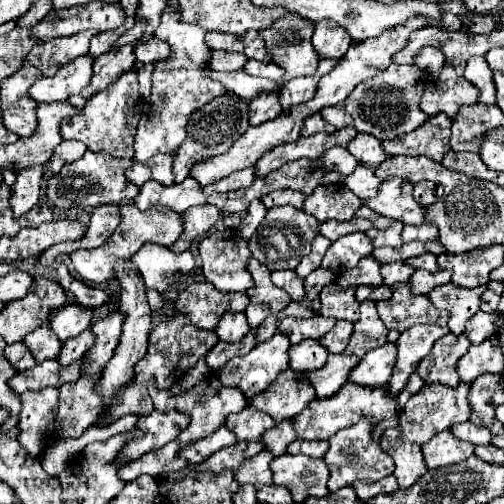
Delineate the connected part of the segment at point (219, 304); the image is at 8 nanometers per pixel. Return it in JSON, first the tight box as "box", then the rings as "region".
{"box":[175,282,249,330],"region":[[[195,282],[177,298],[175,310],[181,314],[187,314],[191,318],[191,322],[195,322],[195,326],[205,328],[205,330],[213,330],[225,312],[245,312],[247,304],[249,304],[249,298],[243,292],[223,294],[223,292],[215,290],[215,286],[211,286],[209,282]]]}

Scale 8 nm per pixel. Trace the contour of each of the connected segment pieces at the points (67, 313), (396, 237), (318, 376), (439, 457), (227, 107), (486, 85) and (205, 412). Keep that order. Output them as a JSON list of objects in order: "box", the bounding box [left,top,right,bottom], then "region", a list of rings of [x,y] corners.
[{"box":[49,302,93,342],"region":[[[71,302],[71,304],[63,306],[63,308],[53,316],[53,320],[49,322],[49,326],[51,326],[51,330],[59,336],[59,340],[65,342],[65,340],[75,338],[77,334],[81,334],[85,328],[89,328],[89,324],[91,324],[91,314],[93,314],[91,308],[77,306],[77,302]]]},{"box":[367,222,403,248],"region":[[[393,222],[387,230],[377,230],[377,228],[367,230],[367,236],[373,240],[373,246],[375,248],[379,248],[379,246],[399,248],[403,244],[401,230],[403,230],[403,222]]]},{"box":[307,354,359,398],"region":[[[329,354],[325,366],[307,374],[307,380],[313,384],[317,398],[329,398],[349,380],[349,374],[357,364],[359,358],[355,356]]]},{"box":[421,430,475,468],"region":[[[443,430],[443,432],[435,434],[435,438],[431,438],[431,442],[427,442],[421,448],[423,448],[427,468],[439,468],[439,466],[449,466],[449,464],[463,462],[475,450],[475,446],[455,438],[449,430]]]},{"box":[173,92,249,182],"region":[[[227,92],[221,98],[213,98],[211,102],[207,102],[207,106],[201,106],[201,110],[191,114],[189,124],[187,124],[187,138],[175,154],[175,160],[173,160],[175,182],[183,182],[189,176],[191,166],[199,158],[211,158],[215,154],[227,152],[233,146],[233,142],[245,134],[247,128],[249,128],[247,102],[233,92]]]},{"box":[463,58,495,104],"region":[[[471,58],[467,62],[465,74],[463,74],[471,84],[479,88],[479,102],[483,104],[495,104],[495,82],[493,82],[493,72],[487,66],[485,58]]]},{"box":[149,378,247,446],"region":[[[217,378],[201,380],[197,386],[193,386],[191,390],[187,390],[187,392],[181,394],[181,396],[173,396],[169,390],[157,390],[157,388],[155,388],[155,382],[151,380],[151,382],[149,382],[149,394],[151,394],[151,400],[153,400],[153,404],[155,404],[155,410],[165,412],[165,410],[173,410],[173,408],[175,408],[175,410],[183,410],[185,414],[191,416],[189,426],[187,426],[187,428],[179,434],[179,438],[177,438],[183,446],[189,444],[189,442],[193,442],[193,440],[199,440],[199,438],[209,436],[211,432],[215,432],[215,430],[225,422],[225,418],[227,418],[229,414],[239,412],[239,410],[243,410],[243,408],[247,406],[247,400],[243,398],[241,390],[227,388],[227,386],[223,386]]]}]

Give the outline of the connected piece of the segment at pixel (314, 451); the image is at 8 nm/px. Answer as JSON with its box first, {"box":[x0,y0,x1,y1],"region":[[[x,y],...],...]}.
{"box":[287,440,329,458],"region":[[[295,440],[293,444],[289,444],[287,452],[289,454],[305,454],[311,458],[323,458],[323,454],[327,452],[329,442],[327,440]]]}

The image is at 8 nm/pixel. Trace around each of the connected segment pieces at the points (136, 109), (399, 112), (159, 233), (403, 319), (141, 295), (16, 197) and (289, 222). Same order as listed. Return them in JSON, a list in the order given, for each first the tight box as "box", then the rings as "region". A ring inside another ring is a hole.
[{"box":[61,68,141,158],"region":[[[131,68],[105,90],[97,92],[87,100],[81,114],[65,118],[61,122],[63,140],[81,140],[93,152],[107,152],[117,158],[133,158],[133,138],[137,132],[137,122],[141,118],[141,96],[137,84],[137,70]]]},{"box":[321,64,427,140],"region":[[[391,64],[383,74],[359,84],[353,90],[353,94],[347,96],[337,106],[323,108],[321,116],[335,128],[347,128],[351,124],[357,132],[371,134],[379,140],[397,138],[419,128],[427,120],[427,114],[423,114],[423,110],[419,108],[423,90],[425,90],[425,74],[417,66]]]},{"box":[71,204,183,284],"region":[[[123,204],[119,210],[121,210],[121,224],[99,248],[77,250],[71,254],[71,262],[73,262],[75,270],[79,272],[81,280],[85,280],[87,284],[101,284],[101,282],[111,280],[113,264],[117,260],[131,258],[131,254],[135,254],[147,242],[171,246],[183,230],[183,220],[181,220],[183,214],[171,214],[171,210],[163,210],[163,206],[151,206],[151,210],[139,210],[139,208],[135,208],[135,204]]]},{"box":[377,284,449,332],"region":[[[409,284],[391,286],[391,292],[391,300],[377,302],[379,316],[389,330],[405,332],[415,324],[447,324],[449,314],[435,308],[427,296],[411,294]]]},{"box":[99,260,151,402],"region":[[[131,260],[127,262],[119,262],[119,266],[115,266],[115,278],[119,280],[119,304],[121,304],[121,312],[125,314],[125,322],[123,322],[123,334],[119,340],[119,346],[113,354],[113,358],[107,362],[105,370],[103,370],[103,378],[99,380],[99,394],[107,402],[111,402],[111,394],[115,394],[115,390],[119,390],[119,386],[127,386],[127,382],[131,382],[131,374],[135,368],[135,362],[139,362],[143,358],[143,354],[147,354],[147,336],[151,330],[151,308],[147,304],[147,296],[145,296],[145,284],[139,278],[139,274],[135,274],[135,266],[131,266]]]},{"box":[11,166,45,218],"region":[[[31,166],[17,172],[17,180],[13,184],[13,196],[11,196],[11,208],[15,212],[15,218],[21,218],[39,202],[43,174],[45,174],[43,166]]]},{"box":[247,206,319,270],"region":[[[279,206],[267,212],[267,218],[263,218],[259,230],[255,230],[255,234],[249,238],[247,244],[251,254],[259,262],[265,262],[269,270],[295,270],[301,258],[307,256],[307,252],[311,252],[311,242],[315,240],[317,234],[319,234],[319,222],[311,214],[295,210],[293,206]]]}]

